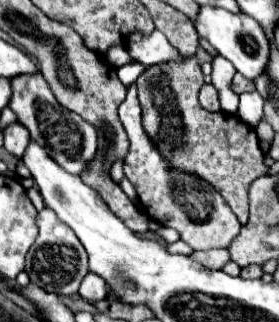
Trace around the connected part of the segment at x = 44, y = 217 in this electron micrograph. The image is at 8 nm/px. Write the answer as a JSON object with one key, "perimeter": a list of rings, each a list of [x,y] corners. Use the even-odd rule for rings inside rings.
{"perimeter":[[[44,208],[36,216],[38,224],[38,238],[30,246],[26,254],[26,274],[30,276],[30,282],[40,286],[44,292],[52,292],[58,296],[70,296],[76,294],[80,288],[82,278],[88,274],[88,256],[82,248],[80,240],[62,224],[50,208]]]}

